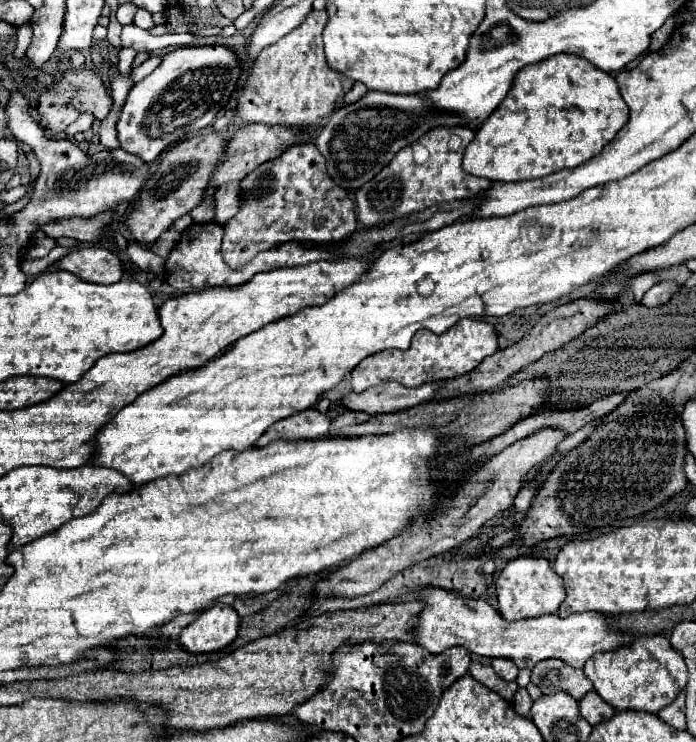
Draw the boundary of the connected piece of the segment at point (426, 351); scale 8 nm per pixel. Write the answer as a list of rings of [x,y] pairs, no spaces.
[[[463,319],[443,335],[435,335],[431,331],[419,331],[413,337],[411,347],[407,351],[389,349],[389,351],[381,351],[365,357],[351,371],[351,387],[355,393],[361,393],[385,381],[397,381],[405,387],[417,387],[431,381],[455,379],[475,369],[487,355],[493,355],[495,351],[497,351],[497,333],[493,325],[477,319]]]

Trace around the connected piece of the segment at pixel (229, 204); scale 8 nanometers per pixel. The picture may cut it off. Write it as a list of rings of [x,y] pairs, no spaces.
[[[237,183],[223,185],[215,191],[215,223],[225,223],[233,213],[237,213]]]

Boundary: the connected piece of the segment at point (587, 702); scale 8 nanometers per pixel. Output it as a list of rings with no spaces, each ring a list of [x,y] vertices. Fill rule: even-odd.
[[[589,691],[581,701],[579,701],[579,707],[581,707],[581,715],[591,723],[591,725],[597,725],[609,717],[613,717],[615,709],[611,705],[607,705],[605,701],[601,701],[601,697],[595,693],[595,691]]]

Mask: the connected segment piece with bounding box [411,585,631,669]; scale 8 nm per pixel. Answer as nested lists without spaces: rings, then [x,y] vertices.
[[[425,585],[425,589],[417,589],[413,595],[421,603],[425,603],[425,607],[417,615],[411,635],[415,643],[429,653],[443,653],[449,647],[461,645],[469,649],[469,653],[477,653],[483,657],[513,659],[519,669],[533,669],[539,661],[551,657],[561,659],[571,667],[583,667],[595,651],[617,649],[619,645],[627,645],[631,641],[609,629],[601,613],[577,613],[563,619],[559,615],[541,615],[509,623],[487,601],[471,599],[457,591]]]

